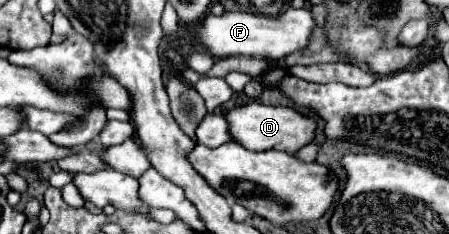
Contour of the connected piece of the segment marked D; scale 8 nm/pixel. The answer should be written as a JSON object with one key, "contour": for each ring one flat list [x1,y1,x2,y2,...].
{"contour":[[251,102,229,110,225,116,229,120,229,130,233,138,249,150,281,150,295,154,297,150,313,142,317,128,317,120,307,114,301,114,287,106,265,106,259,102]]}

